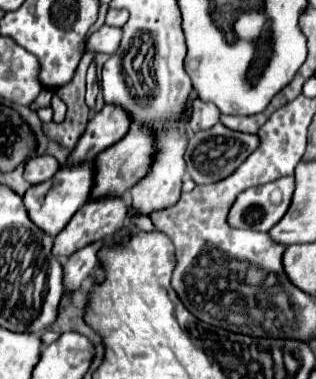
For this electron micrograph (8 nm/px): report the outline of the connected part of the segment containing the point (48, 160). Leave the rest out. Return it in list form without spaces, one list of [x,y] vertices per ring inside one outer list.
[[[46,153],[44,155],[34,155],[24,165],[24,179],[30,185],[36,185],[36,183],[48,181],[58,169],[60,169],[60,163],[58,163],[56,157],[46,155]]]

